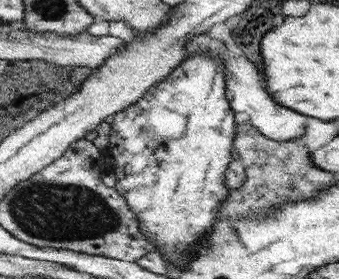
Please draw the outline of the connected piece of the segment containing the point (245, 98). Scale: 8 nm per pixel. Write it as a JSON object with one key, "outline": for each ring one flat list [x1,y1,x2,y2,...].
{"outline":[[202,32,193,35,187,43,187,57,192,53,209,53,219,57,225,67,225,82,228,88,230,103,233,104,234,111,247,113,250,118,249,123,256,128,262,135,269,136,270,139,285,142,294,138,301,138,306,129,306,115,300,115,288,107,282,107,272,101,272,95,266,91,262,75,258,73,256,65,244,57,233,53,226,47,226,43,221,40,210,37,208,32]]}

